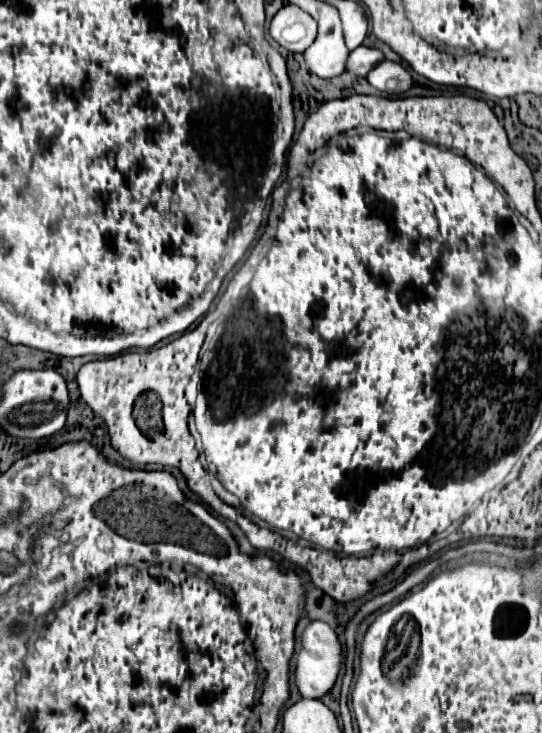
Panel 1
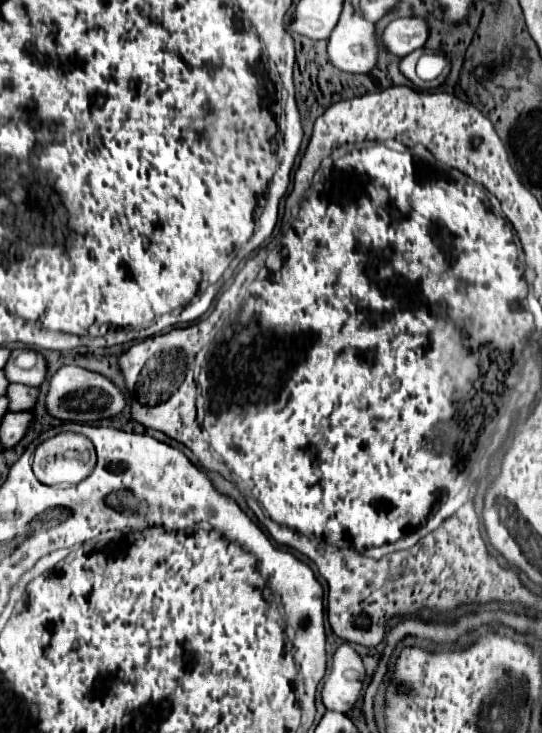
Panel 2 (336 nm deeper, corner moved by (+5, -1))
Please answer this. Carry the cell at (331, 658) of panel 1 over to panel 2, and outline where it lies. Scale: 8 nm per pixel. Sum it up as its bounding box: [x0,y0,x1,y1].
[323,643,365,713]

